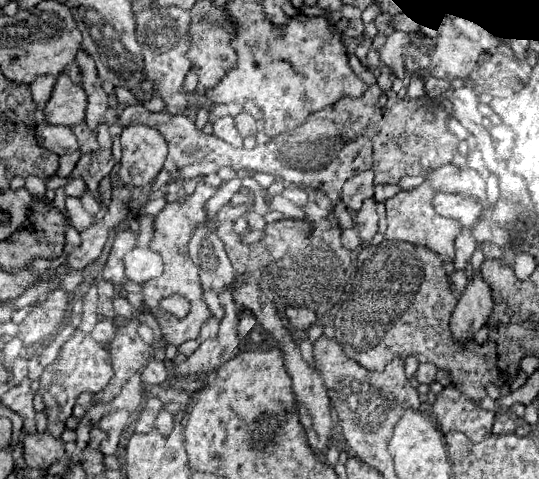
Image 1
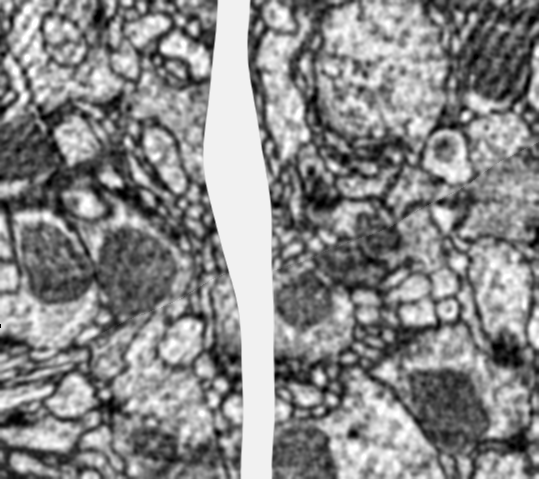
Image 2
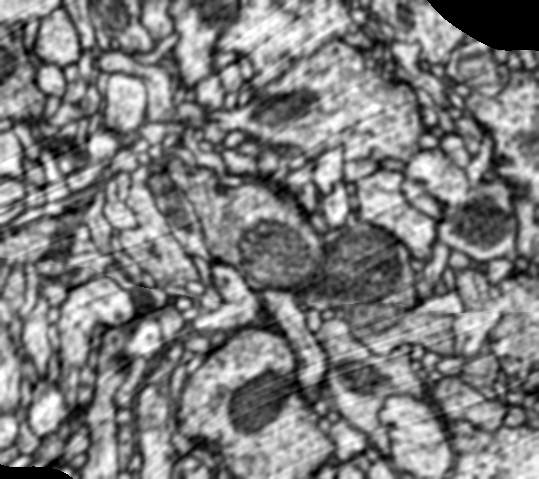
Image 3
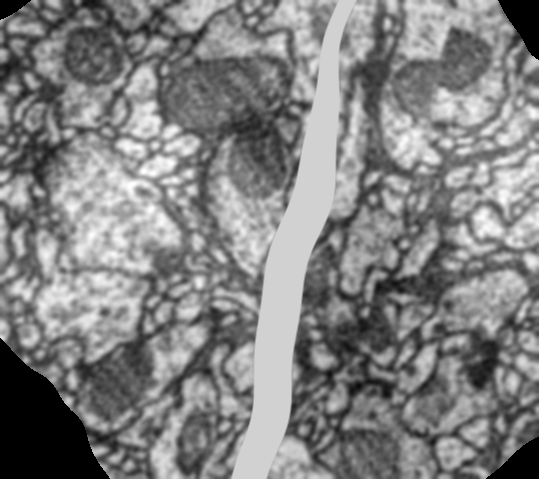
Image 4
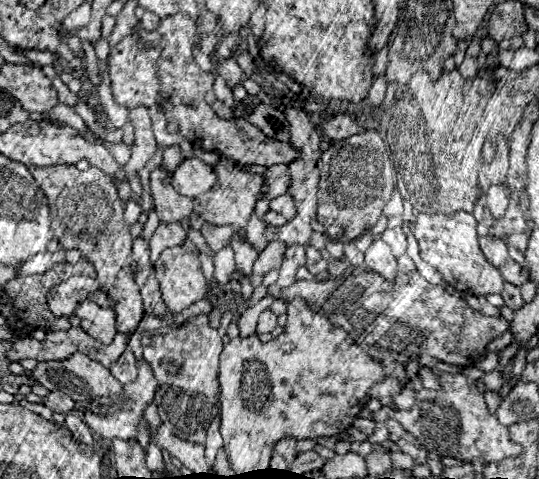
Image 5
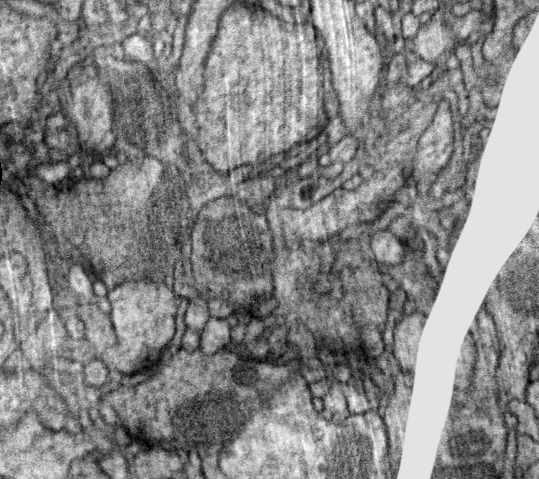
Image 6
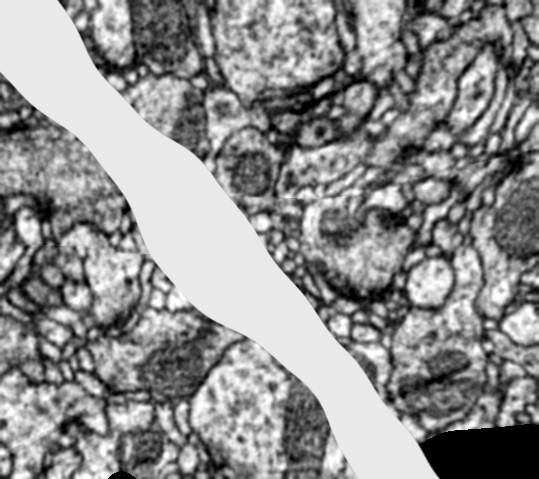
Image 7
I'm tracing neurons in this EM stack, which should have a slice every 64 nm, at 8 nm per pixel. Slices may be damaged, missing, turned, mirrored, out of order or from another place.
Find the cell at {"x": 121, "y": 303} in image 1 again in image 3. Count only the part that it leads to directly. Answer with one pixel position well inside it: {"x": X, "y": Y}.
{"x": 130, "y": 265}

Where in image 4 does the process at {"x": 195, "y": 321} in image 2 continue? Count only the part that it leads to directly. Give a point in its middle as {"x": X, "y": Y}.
{"x": 247, "y": 364}

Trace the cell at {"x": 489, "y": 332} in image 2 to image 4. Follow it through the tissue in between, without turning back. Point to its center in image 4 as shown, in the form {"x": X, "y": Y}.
{"x": 146, "y": 121}

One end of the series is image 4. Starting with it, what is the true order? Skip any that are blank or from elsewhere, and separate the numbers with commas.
4, 3, 1, 5, 6, 7, 2

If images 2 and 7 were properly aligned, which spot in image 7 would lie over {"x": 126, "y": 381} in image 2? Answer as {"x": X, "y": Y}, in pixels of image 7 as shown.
{"x": 476, "y": 309}

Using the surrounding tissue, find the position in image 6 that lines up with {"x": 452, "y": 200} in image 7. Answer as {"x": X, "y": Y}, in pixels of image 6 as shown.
{"x": 408, "y": 257}

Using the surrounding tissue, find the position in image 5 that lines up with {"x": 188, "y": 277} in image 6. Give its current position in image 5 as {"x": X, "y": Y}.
{"x": 398, "y": 203}

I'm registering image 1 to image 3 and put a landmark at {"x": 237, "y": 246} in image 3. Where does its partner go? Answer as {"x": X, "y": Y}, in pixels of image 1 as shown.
{"x": 259, "y": 281}

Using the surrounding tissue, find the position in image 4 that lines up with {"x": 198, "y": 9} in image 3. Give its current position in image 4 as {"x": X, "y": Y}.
{"x": 135, "y": 381}

